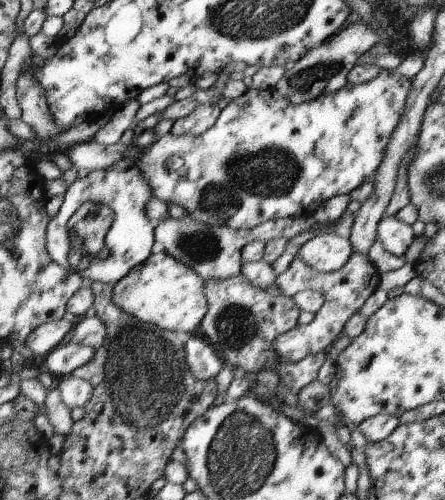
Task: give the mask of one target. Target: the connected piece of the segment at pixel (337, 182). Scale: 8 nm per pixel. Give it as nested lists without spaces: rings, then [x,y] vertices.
[[[383,70],[364,84],[347,83],[337,92],[327,93],[298,105],[290,105],[277,91],[248,89],[222,108],[211,128],[203,134],[173,136],[164,134],[150,147],[109,146],[93,140],[64,148],[71,166],[77,170],[105,170],[124,159],[133,161],[153,198],[182,207],[194,221],[225,225],[232,229],[252,229],[261,223],[281,218],[306,219],[318,206],[337,195],[349,195],[361,185],[374,181],[385,156],[390,136],[404,113],[412,87],[411,78]]]

